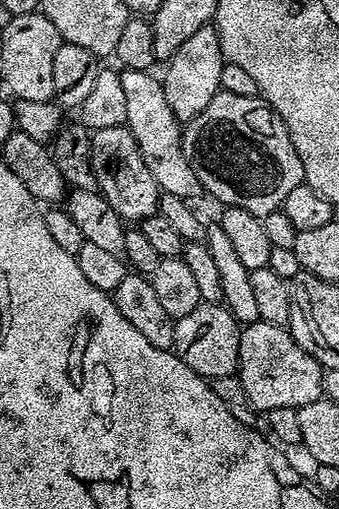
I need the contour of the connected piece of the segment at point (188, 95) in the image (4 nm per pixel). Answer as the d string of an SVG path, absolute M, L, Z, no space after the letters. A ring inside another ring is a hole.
M211 26L197 30L197 34L192 34L172 54L171 59L166 61L167 73L162 73L161 76L165 99L168 100L169 107L173 109L173 114L180 122L197 118L197 114L201 114L201 110L205 110L205 106L209 106L209 102L215 97L216 92L220 91L219 83L224 63L219 35Z

